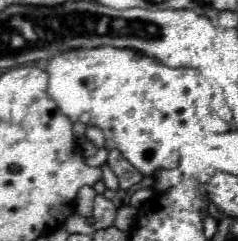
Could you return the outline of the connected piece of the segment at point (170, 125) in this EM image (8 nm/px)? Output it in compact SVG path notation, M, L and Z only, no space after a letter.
M95 47L67 51L49 61L47 75L47 93L55 99L61 113L71 121L99 127L105 133L105 147L119 149L143 175L177 167L185 125L199 123L209 113L207 103L199 103L197 69L173 69L133 49Z

